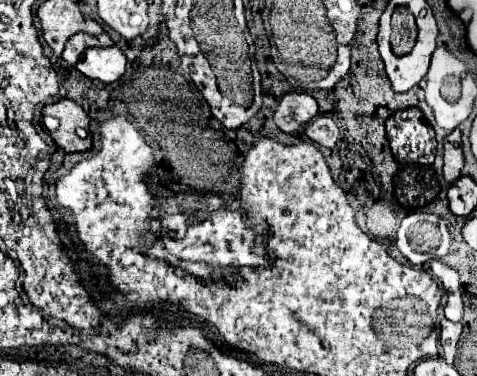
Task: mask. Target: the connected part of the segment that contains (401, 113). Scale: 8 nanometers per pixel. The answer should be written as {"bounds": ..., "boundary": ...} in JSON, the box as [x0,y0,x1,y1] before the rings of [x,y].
{"bounds":[386,108,436,164],"boundary":[[[404,108],[394,112],[386,120],[386,136],[392,148],[392,154],[402,164],[432,164],[436,154],[436,138],[434,128],[426,122],[420,108]]]}

